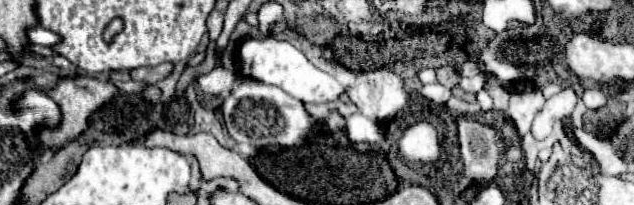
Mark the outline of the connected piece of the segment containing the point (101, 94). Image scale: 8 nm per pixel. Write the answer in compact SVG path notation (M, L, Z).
M74 76L74 78L60 78L58 86L54 90L48 92L48 96L60 106L62 110L62 126L58 126L58 130L40 130L40 140L44 144L44 148L56 146L64 140L74 140L82 130L86 130L88 126L88 118L94 114L94 110L98 110L102 104L110 102L112 96L116 94L116 86L96 80L96 78L88 78L88 76Z

